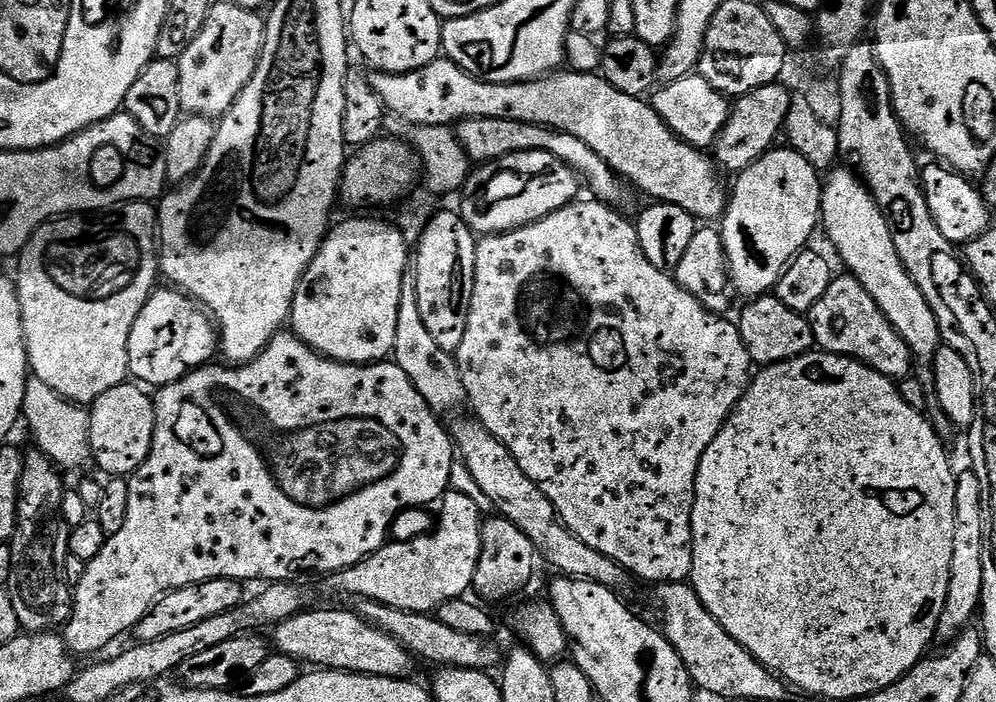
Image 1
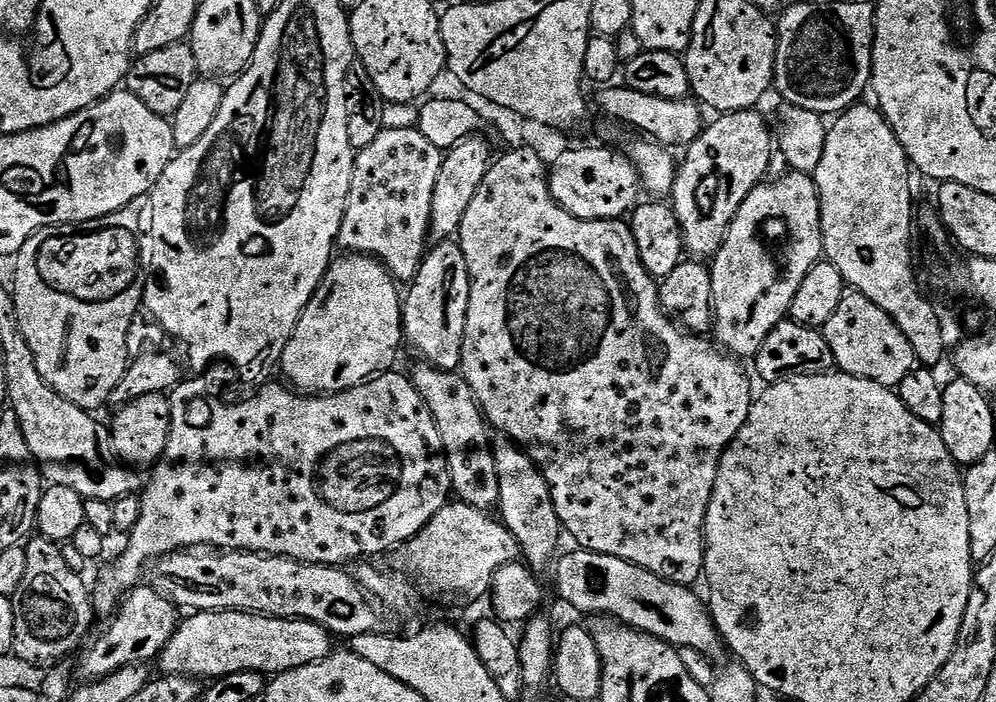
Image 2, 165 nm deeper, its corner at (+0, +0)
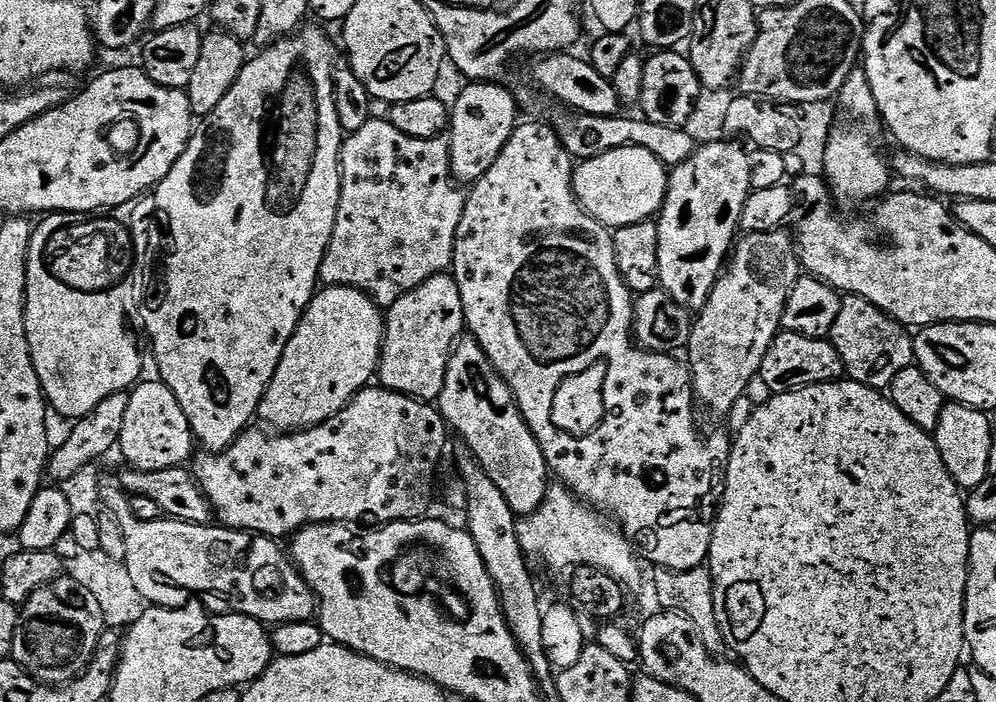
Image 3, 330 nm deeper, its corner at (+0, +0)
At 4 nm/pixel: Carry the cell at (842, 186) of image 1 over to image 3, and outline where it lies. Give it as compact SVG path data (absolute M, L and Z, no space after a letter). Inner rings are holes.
M858 66L842 86L838 97L838 119L832 126L826 146L822 176L835 195L837 192L848 200L875 201L889 191L890 164L884 161L879 148L881 124L880 111L874 102L874 90L870 90L863 67Z

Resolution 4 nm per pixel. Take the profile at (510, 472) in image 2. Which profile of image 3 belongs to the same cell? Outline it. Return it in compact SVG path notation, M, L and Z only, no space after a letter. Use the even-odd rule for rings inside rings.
M471 338L461 339L448 359L446 382L442 386L438 411L449 429L464 439L464 444L468 447L465 449L479 462L482 470L486 470L490 482L494 482L494 486L502 490L502 495L505 496L506 502L510 502L517 517L529 516L535 508L542 506L550 487L550 473L546 458L542 454L542 446L538 446L530 426L524 421L524 415L520 412L510 386L500 377L498 370L494 370L482 346Z

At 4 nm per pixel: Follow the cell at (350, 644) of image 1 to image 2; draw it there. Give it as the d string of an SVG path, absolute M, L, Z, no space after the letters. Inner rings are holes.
M231 610L197 611L189 616L192 616L189 620L188 617L181 619L176 625L176 633L158 657L161 673L197 678L219 678L242 670L279 674L322 662L334 651L332 633L309 620L287 620Z

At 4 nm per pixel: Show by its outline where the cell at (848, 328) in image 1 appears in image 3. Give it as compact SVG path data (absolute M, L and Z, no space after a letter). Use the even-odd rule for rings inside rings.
M845 295L841 299L830 339L838 358L842 358L847 379L867 388L887 390L894 382L894 374L913 367L916 358L913 333L860 296Z

